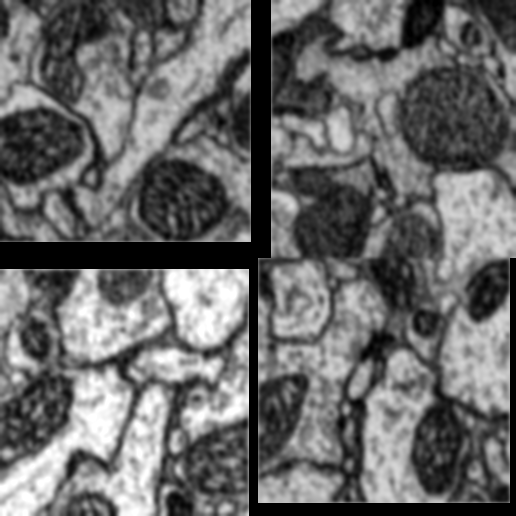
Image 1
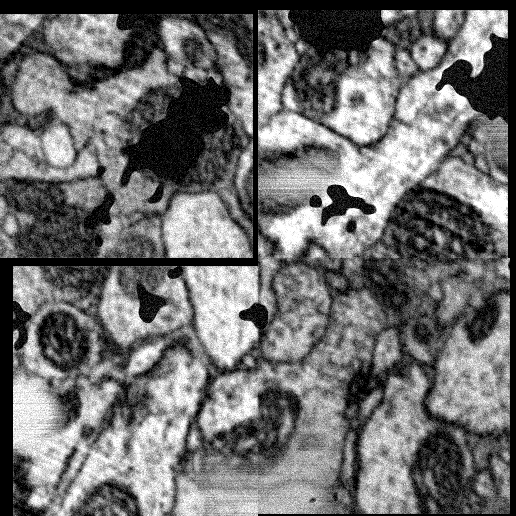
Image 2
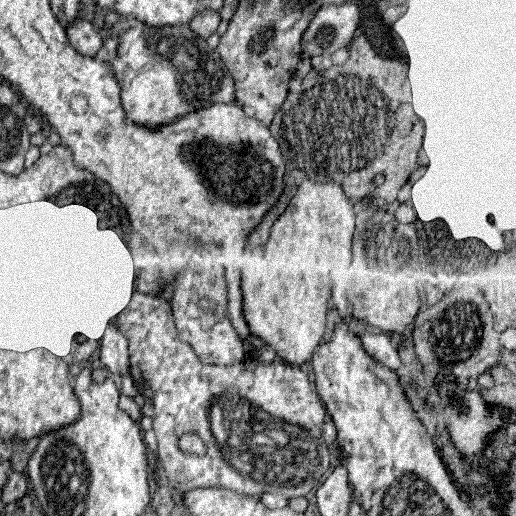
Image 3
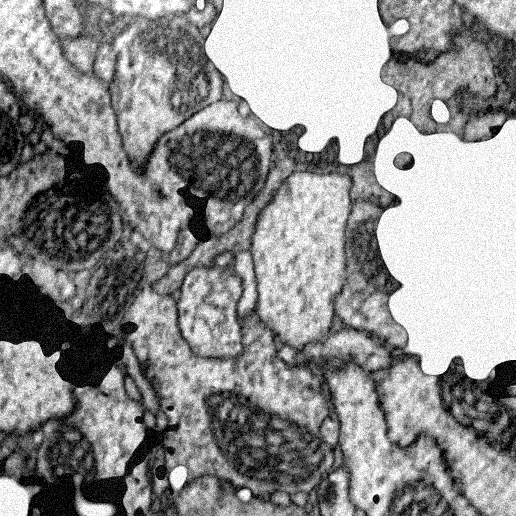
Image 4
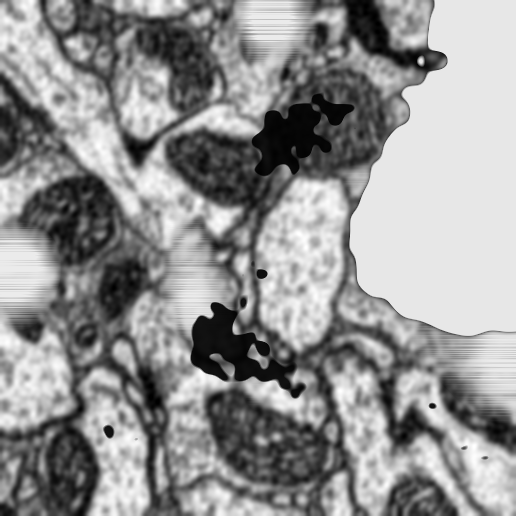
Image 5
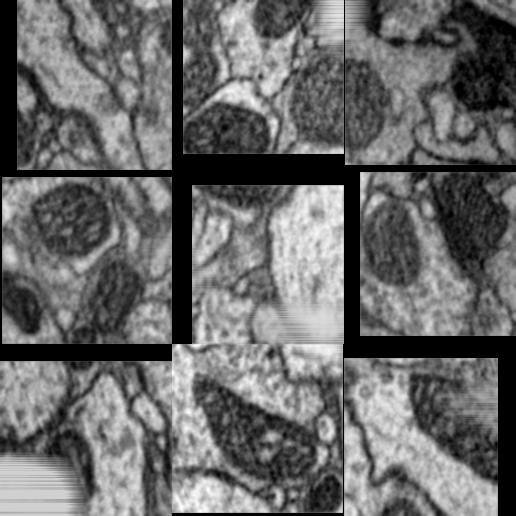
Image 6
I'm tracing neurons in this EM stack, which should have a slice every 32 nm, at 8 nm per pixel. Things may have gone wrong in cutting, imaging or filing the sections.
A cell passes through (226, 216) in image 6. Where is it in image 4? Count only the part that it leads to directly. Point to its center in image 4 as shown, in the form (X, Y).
(187, 239)

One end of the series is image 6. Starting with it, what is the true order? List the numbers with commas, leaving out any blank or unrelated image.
6, 1, 4, 5, 2, 3

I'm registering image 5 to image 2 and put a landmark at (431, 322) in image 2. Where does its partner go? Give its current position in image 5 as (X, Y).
(78, 324)

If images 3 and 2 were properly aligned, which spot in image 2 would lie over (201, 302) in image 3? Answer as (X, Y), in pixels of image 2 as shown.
(301, 300)

